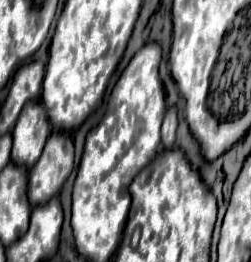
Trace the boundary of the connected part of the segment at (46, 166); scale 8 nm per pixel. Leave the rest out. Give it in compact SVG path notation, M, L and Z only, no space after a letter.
M53 131L43 147L41 157L29 173L29 201L41 205L59 193L73 169L73 141L65 131Z

